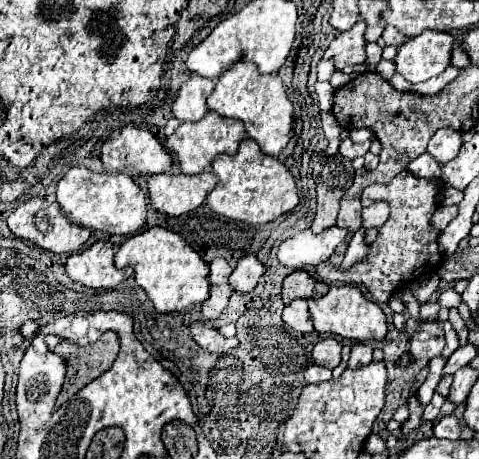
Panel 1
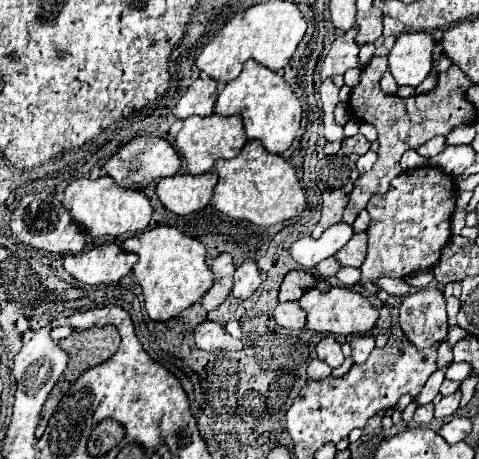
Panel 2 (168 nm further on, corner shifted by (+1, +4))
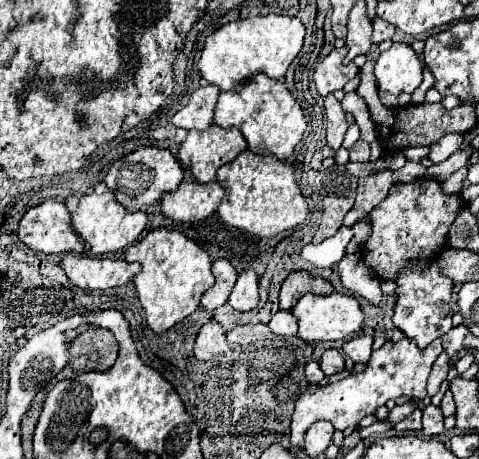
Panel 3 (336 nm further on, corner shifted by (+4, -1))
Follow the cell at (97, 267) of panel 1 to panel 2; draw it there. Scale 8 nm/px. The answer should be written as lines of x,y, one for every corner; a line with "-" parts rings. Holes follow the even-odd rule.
103,243
79,255
67,255
63,259
63,267
79,283
109,285
125,277
133,269
135,261
137,261
137,255
125,253
115,243
109,243
109,245

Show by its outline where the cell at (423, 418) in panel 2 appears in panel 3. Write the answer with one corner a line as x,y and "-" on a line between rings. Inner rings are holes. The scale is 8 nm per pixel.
416,408
408,418
404,418
402,422
398,422
394,426
396,432
418,432
420,430
420,416
422,416
422,410

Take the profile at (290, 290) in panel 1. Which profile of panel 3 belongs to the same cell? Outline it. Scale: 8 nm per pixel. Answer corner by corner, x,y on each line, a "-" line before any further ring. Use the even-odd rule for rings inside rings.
292,272
284,282
280,290
280,310
290,310
302,294
312,292
312,294
332,294
334,288
326,278
318,278
310,272

